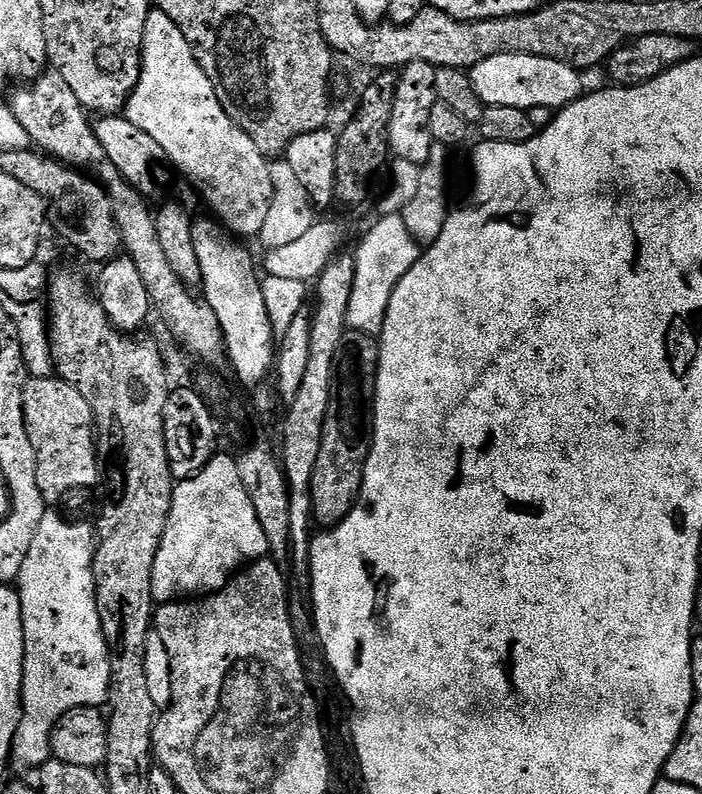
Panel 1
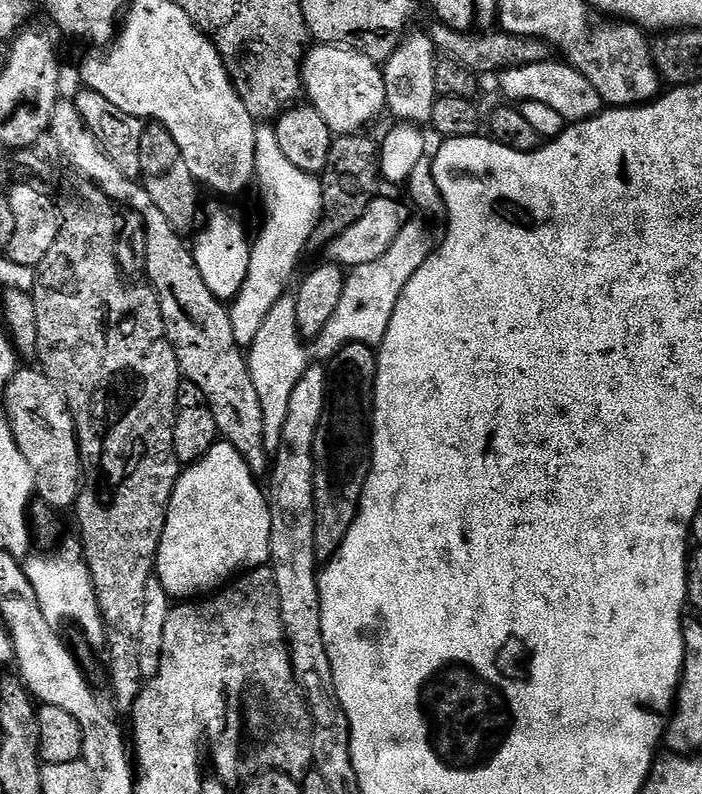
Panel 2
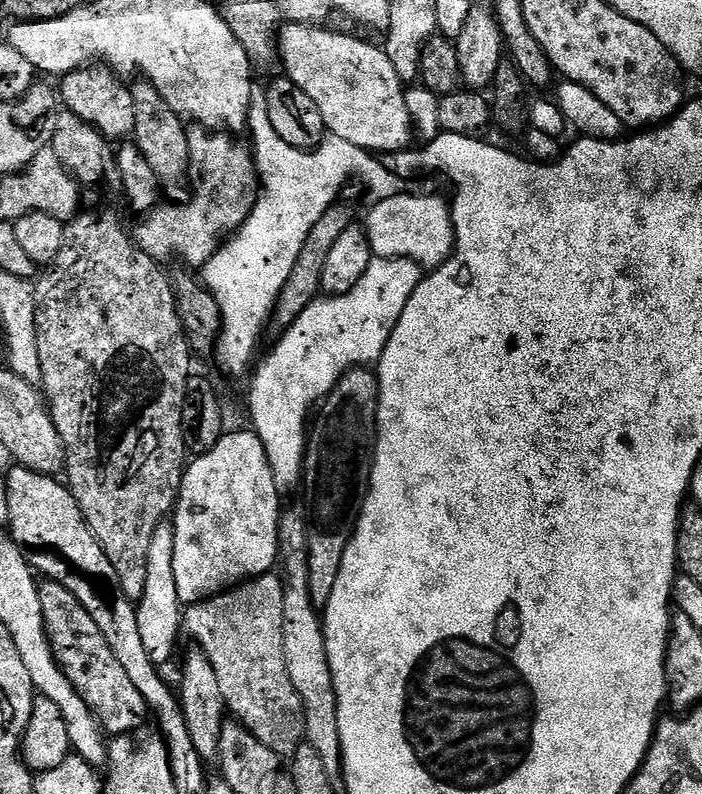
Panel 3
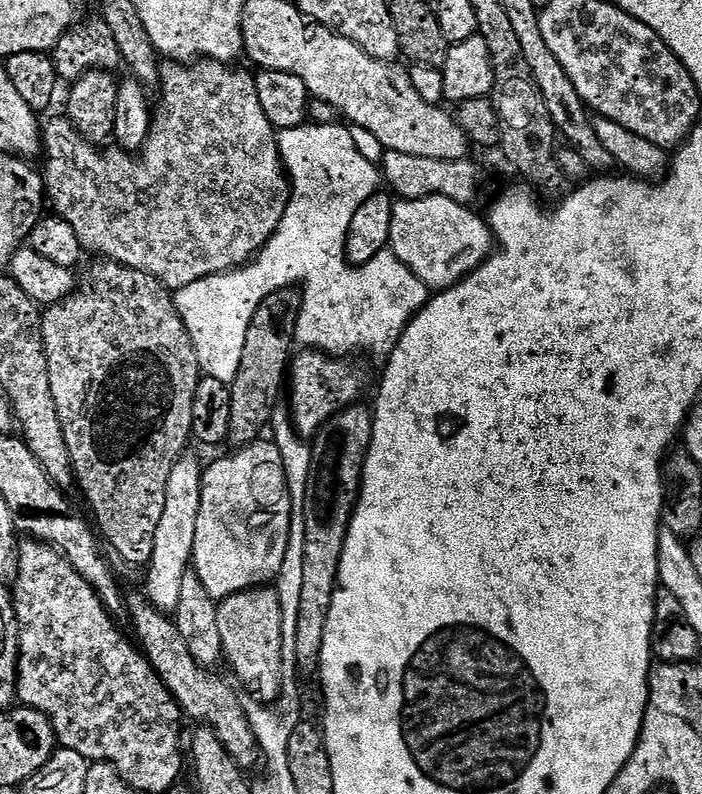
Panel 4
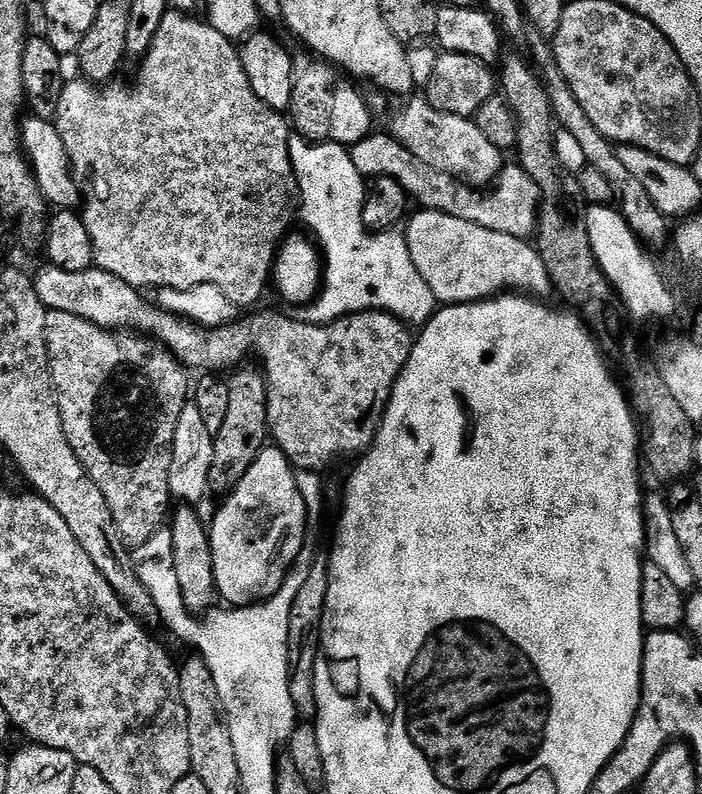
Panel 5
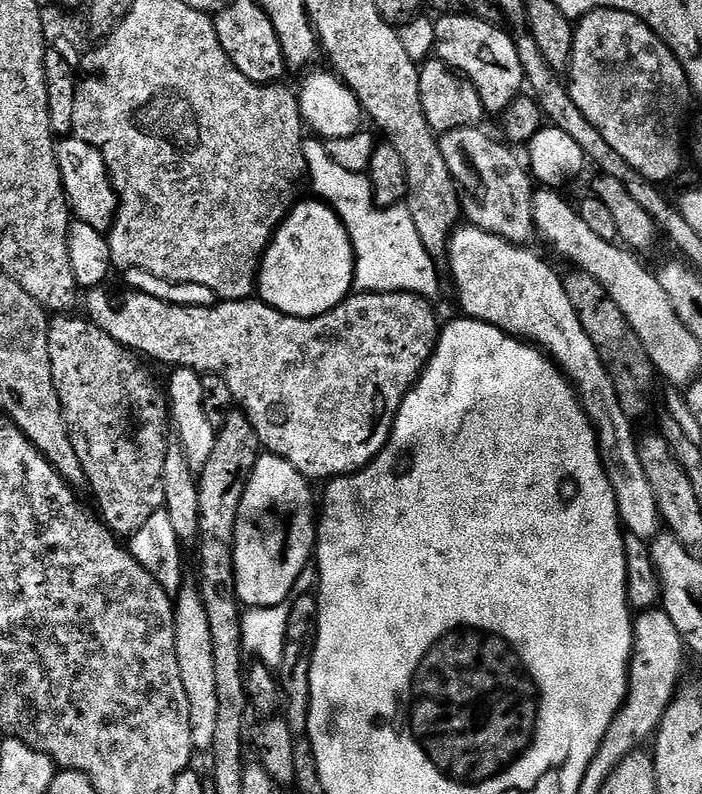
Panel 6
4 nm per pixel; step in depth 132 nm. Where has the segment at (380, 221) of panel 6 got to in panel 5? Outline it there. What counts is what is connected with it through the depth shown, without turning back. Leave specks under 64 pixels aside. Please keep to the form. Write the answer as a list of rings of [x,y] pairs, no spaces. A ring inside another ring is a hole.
[[[296,134],[290,142],[290,158],[298,185],[299,219],[304,219],[305,226],[312,228],[311,235],[326,261],[320,291],[316,293],[315,300],[303,305],[302,319],[308,324],[329,324],[341,320],[343,316],[359,312],[389,312],[399,320],[413,325],[416,323],[416,326],[427,324],[429,318],[438,311],[434,290],[426,286],[426,278],[418,274],[414,258],[410,258],[407,235],[400,233],[399,236],[399,231],[396,230],[373,234],[364,227],[362,210],[366,180],[354,167],[351,151],[342,144],[309,143]]]

